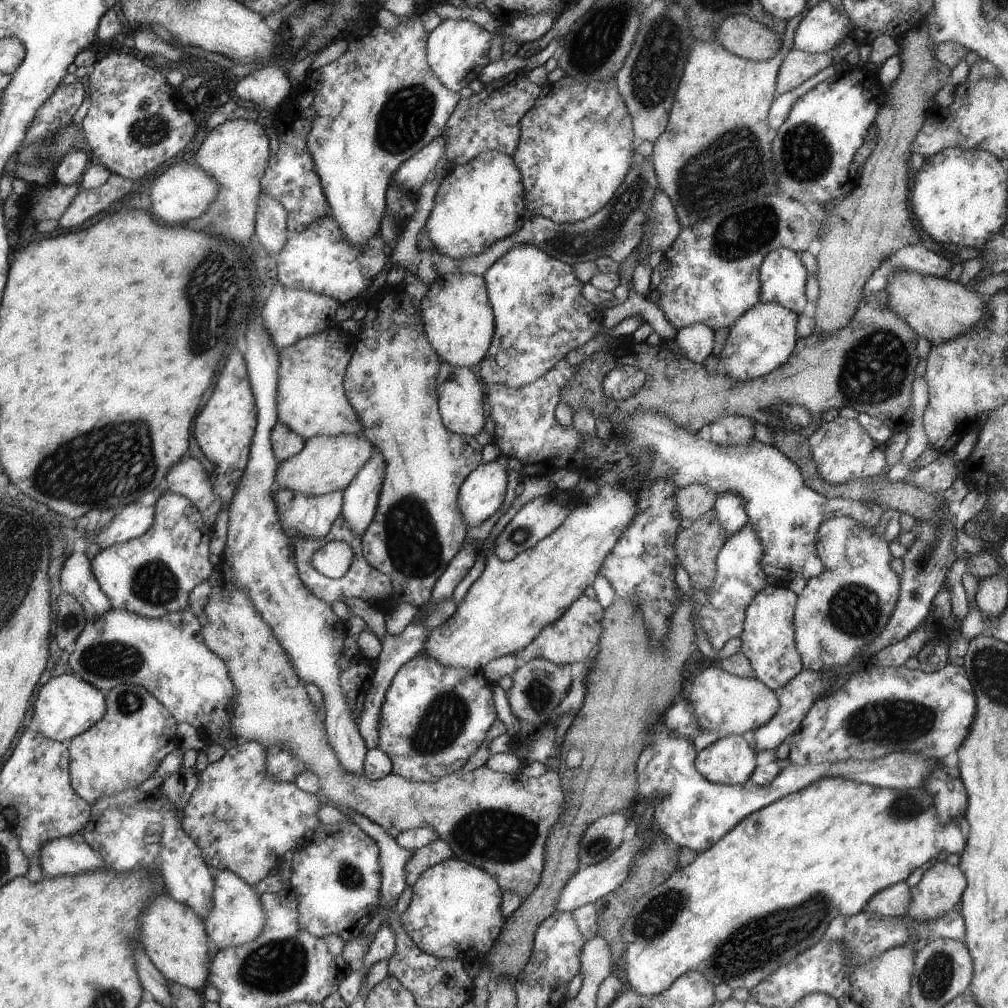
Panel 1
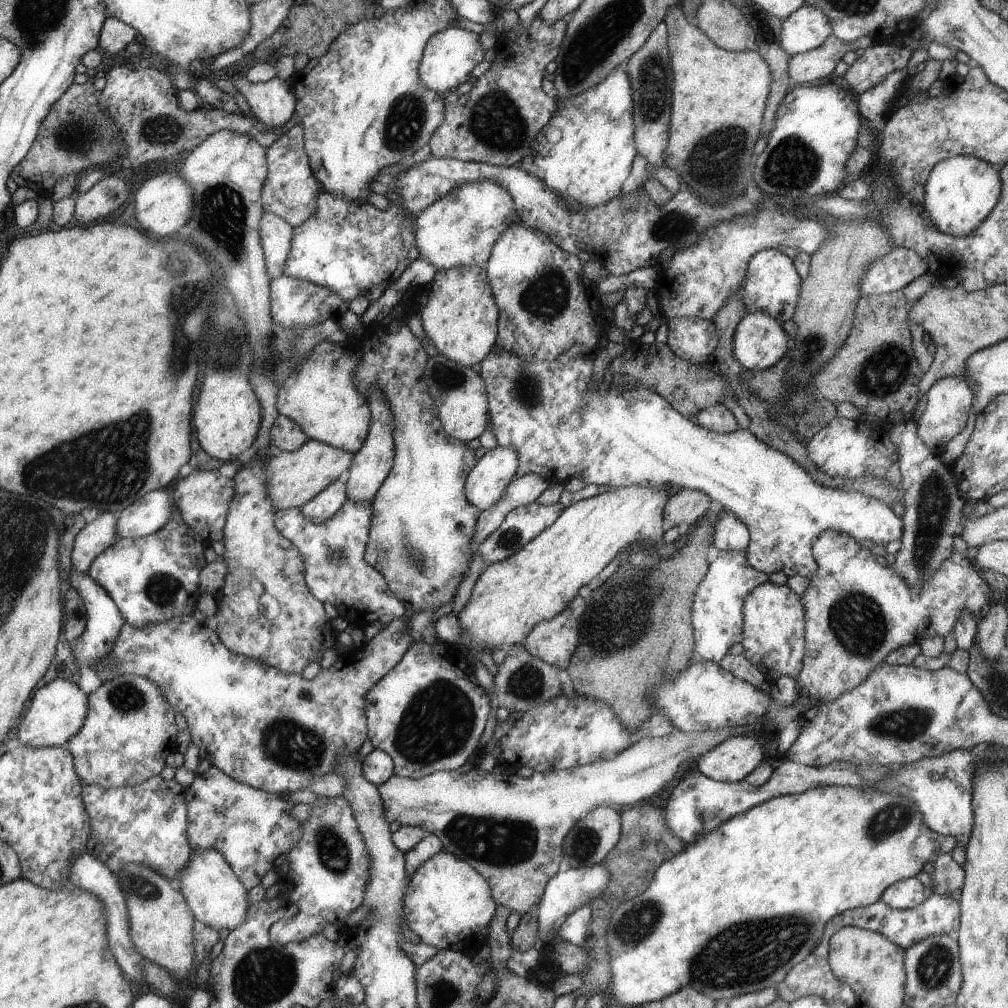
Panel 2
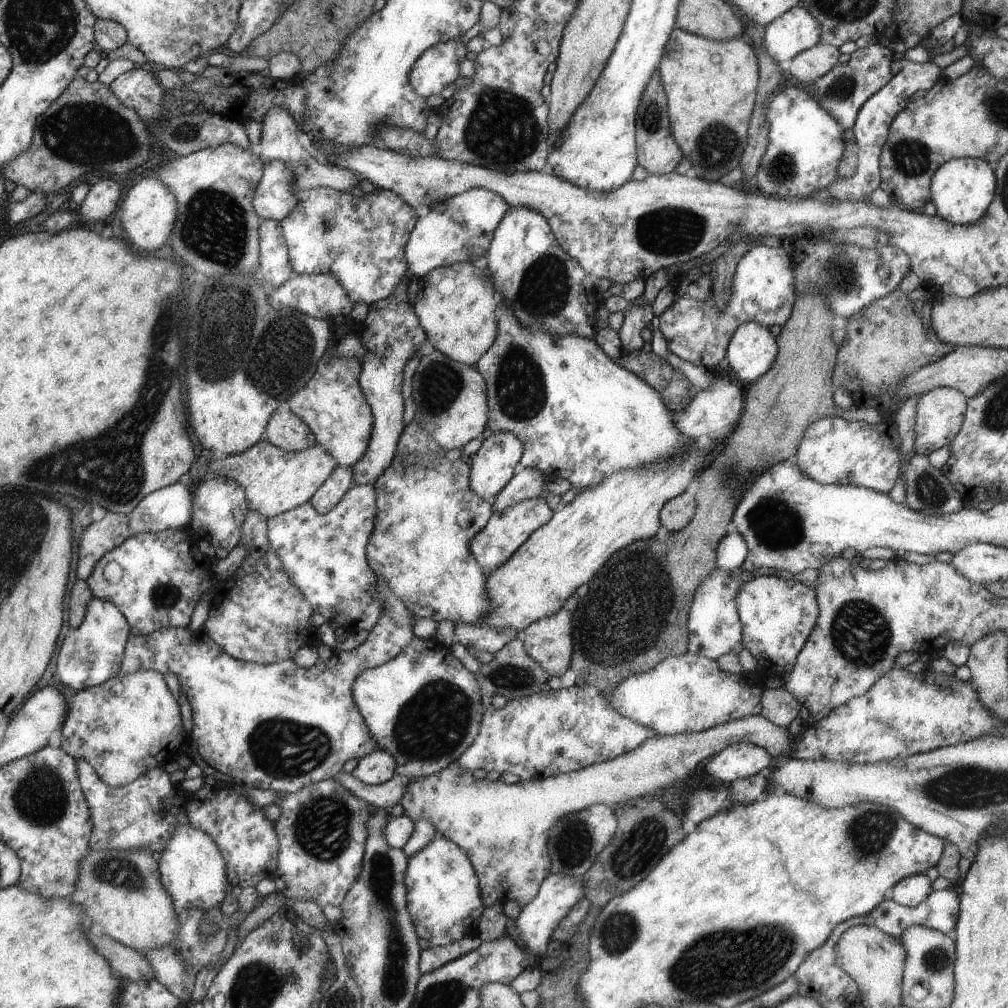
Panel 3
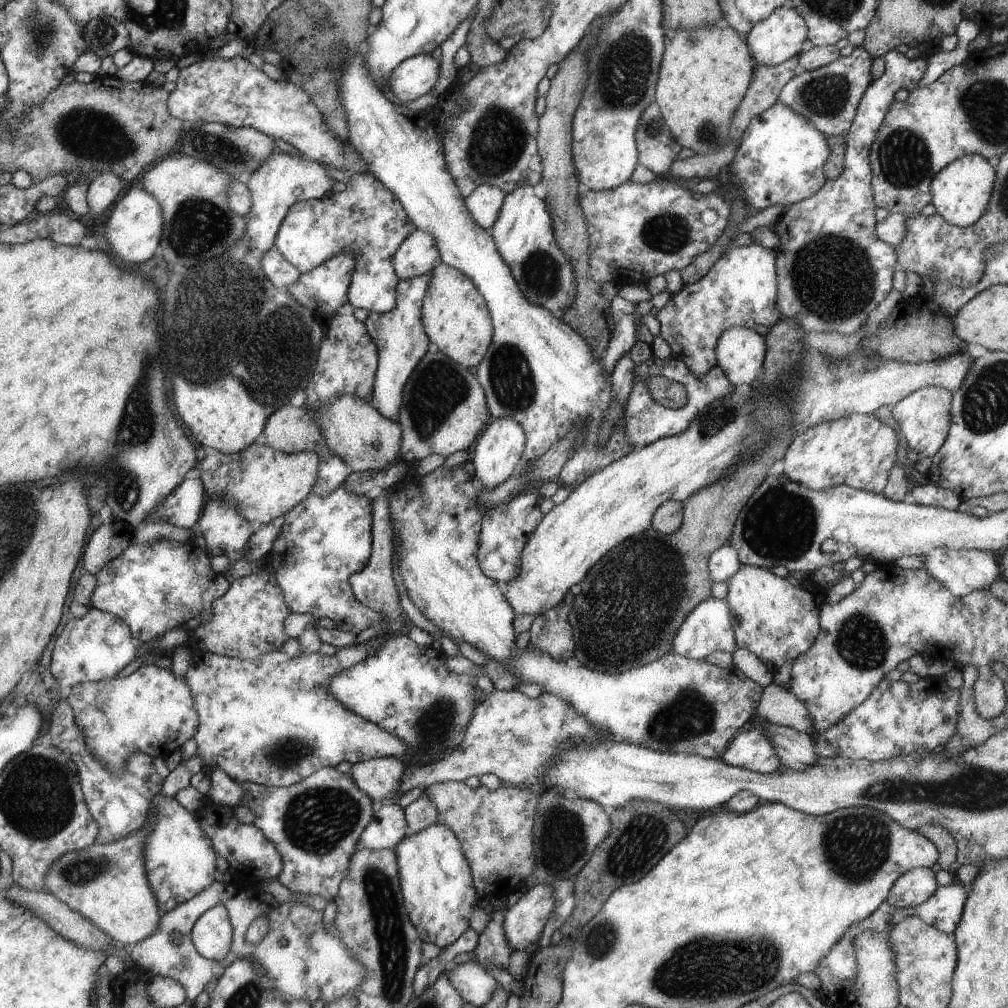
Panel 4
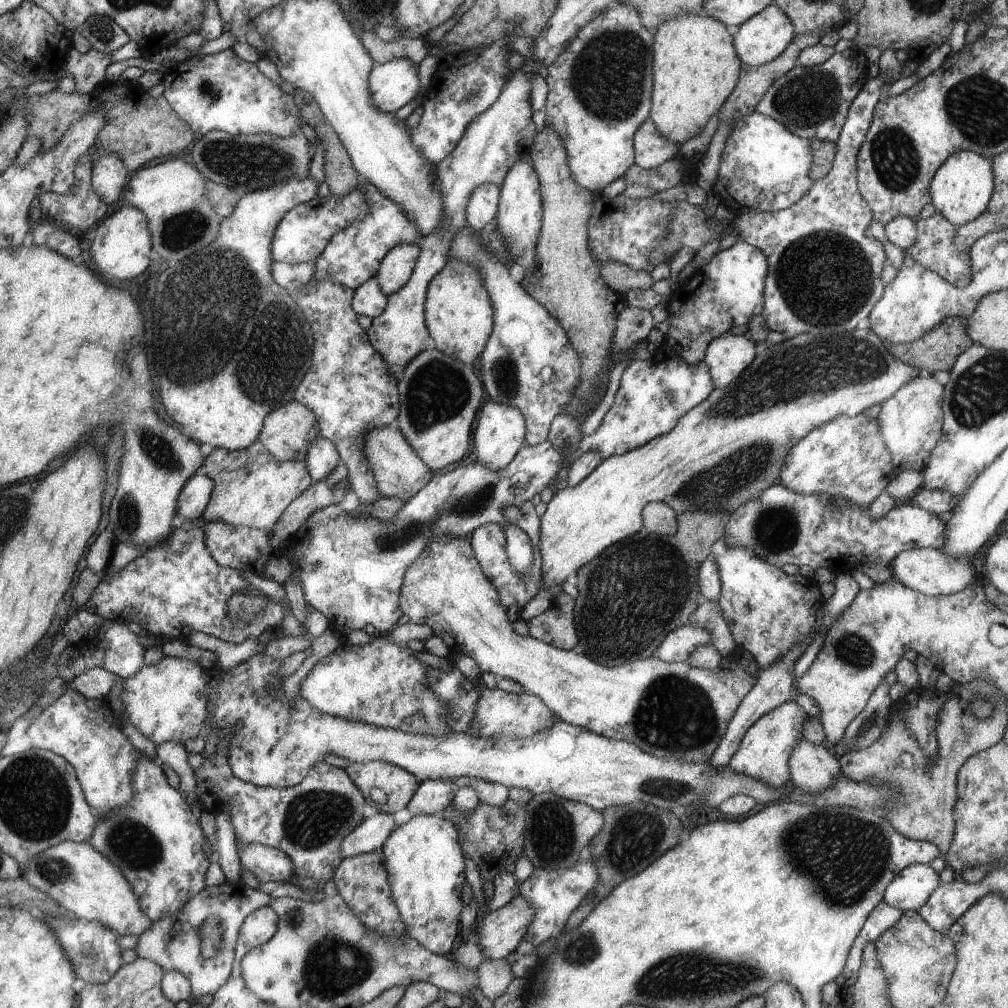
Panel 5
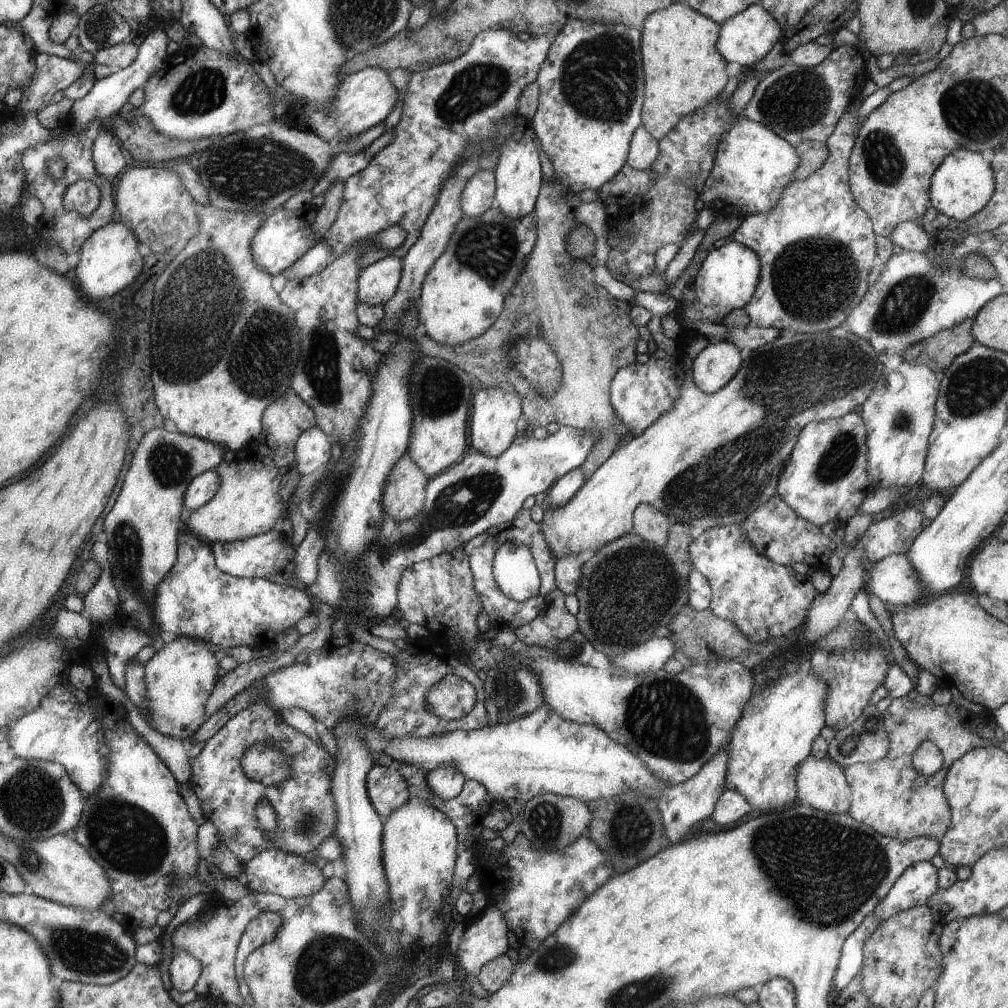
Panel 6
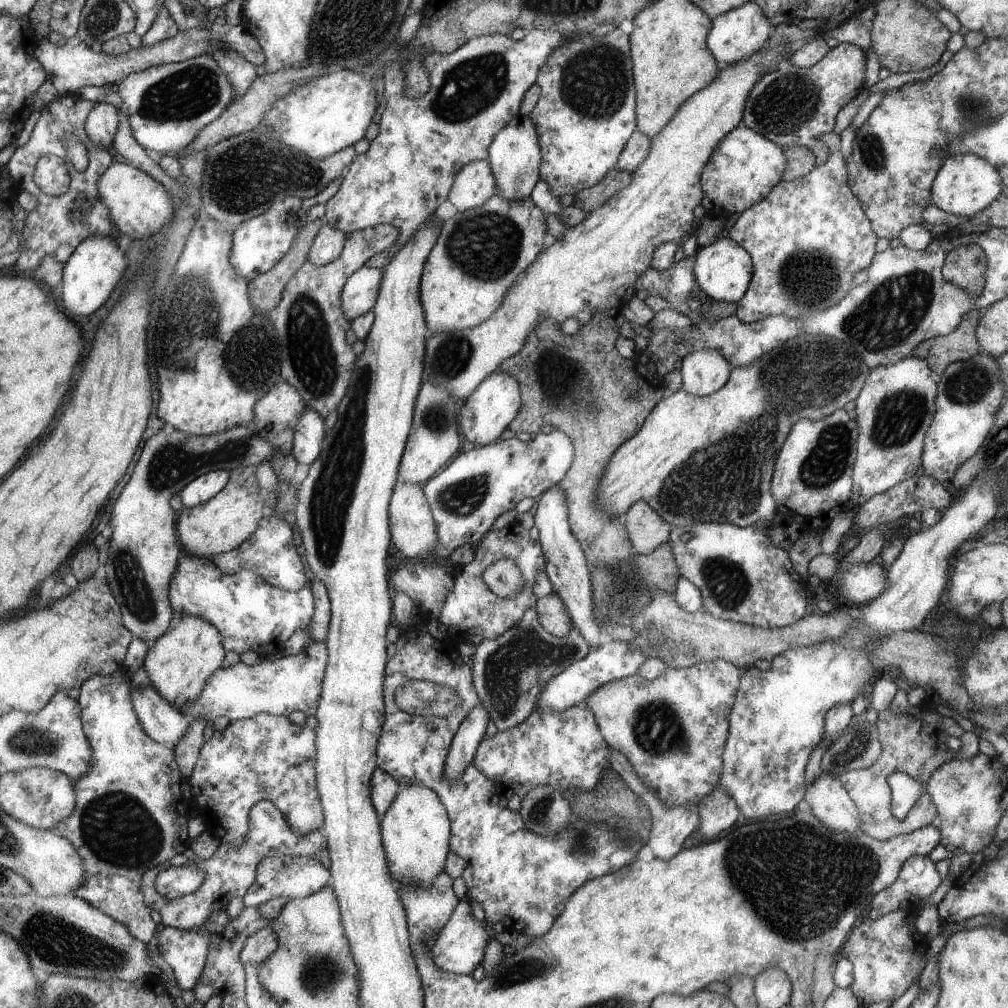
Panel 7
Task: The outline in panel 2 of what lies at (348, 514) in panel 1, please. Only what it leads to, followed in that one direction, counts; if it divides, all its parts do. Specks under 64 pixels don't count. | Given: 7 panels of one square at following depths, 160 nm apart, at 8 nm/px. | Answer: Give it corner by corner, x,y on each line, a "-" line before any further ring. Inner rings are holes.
375,389
369,396
371,407
370,434
366,442
355,452
354,462
346,471
345,483
347,485
347,498
356,503
365,501
374,502
376,491
382,486
384,479
390,474
395,458
394,441
394,413
391,412
390,402
382,396
379,389

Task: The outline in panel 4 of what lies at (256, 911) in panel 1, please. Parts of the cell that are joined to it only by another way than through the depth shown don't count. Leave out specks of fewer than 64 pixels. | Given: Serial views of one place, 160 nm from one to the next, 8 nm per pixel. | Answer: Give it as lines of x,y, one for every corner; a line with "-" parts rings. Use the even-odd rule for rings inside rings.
160,794
154,798
152,810
156,812
156,820
153,821
145,848
145,860
147,867
147,877
151,881
151,887
158,897
159,907
163,913
171,911
179,904
186,903
194,899
204,889
211,887
216,880
216,852
211,839
203,831
199,820
190,814
175,798
162,797

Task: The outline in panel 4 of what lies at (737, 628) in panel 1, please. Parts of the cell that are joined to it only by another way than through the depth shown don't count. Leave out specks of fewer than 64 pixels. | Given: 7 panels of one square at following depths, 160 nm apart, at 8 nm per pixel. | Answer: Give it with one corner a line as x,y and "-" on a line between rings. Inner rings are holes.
710,595
686,615
675,636
671,652
691,659
702,660
714,651
732,654
736,649
733,618
727,600

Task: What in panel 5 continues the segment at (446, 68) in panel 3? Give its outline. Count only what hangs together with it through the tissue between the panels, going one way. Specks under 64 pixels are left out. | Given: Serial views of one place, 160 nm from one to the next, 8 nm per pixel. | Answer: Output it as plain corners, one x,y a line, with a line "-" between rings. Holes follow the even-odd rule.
400,57
375,65
369,84
373,103
384,112
396,113
419,96
419,64
412,58

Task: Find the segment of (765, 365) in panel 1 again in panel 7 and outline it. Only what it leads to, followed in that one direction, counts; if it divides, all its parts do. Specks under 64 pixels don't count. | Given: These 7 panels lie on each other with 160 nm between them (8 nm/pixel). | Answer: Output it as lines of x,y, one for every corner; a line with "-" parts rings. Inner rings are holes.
700,349
691,352
680,363
682,389
696,396
708,396
728,382
732,369
720,351

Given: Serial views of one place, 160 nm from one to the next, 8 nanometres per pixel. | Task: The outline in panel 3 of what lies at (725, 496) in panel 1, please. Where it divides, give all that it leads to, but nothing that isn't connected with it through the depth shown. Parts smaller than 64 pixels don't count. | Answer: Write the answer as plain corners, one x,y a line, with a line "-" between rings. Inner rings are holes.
732,528
726,536
719,540
715,563
721,569
736,572
736,570
740,570
748,551
745,540
737,530

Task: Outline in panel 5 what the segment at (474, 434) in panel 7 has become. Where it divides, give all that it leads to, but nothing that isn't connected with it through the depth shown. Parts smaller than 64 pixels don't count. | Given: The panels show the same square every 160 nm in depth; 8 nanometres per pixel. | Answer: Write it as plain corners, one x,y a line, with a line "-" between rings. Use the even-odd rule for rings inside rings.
491,399
485,400
484,406
480,408
479,422
476,423
473,459
483,462
492,470
506,468
526,446
526,434
526,417
522,410

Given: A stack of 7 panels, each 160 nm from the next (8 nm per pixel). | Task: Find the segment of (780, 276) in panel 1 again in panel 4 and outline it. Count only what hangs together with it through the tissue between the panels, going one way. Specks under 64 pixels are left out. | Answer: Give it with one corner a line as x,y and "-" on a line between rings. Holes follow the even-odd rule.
756,243
734,247
720,255
708,273
693,284
684,284
673,294
668,302
659,309
656,318
661,324
660,334
669,345
674,357
682,362
696,376
704,376
717,364
715,348
720,335
732,327
755,329
756,326
772,328
781,319
781,310
777,305
778,275
776,251
764,248

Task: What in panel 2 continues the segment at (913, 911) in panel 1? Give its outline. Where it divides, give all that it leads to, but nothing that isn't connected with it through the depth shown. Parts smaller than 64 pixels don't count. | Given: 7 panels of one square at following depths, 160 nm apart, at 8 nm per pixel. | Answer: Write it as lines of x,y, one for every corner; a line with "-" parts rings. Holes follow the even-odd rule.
942,853
934,860
930,894
950,897
950,894
965,884
964,869
952,858
951,853

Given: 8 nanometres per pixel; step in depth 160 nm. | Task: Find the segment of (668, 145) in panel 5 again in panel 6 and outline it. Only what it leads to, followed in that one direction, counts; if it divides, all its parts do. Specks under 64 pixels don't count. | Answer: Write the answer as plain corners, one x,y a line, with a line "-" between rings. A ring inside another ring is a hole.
640,125
631,138
626,166
641,171
652,169
660,152
658,143
659,139
654,138
644,125

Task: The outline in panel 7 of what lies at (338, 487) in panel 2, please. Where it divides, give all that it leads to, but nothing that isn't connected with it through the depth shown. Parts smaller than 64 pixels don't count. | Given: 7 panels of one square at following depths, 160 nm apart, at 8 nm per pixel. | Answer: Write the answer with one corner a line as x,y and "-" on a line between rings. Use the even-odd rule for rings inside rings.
305,408
295,426
294,450
291,454
300,464
314,464
323,452
326,428
324,418
314,409

